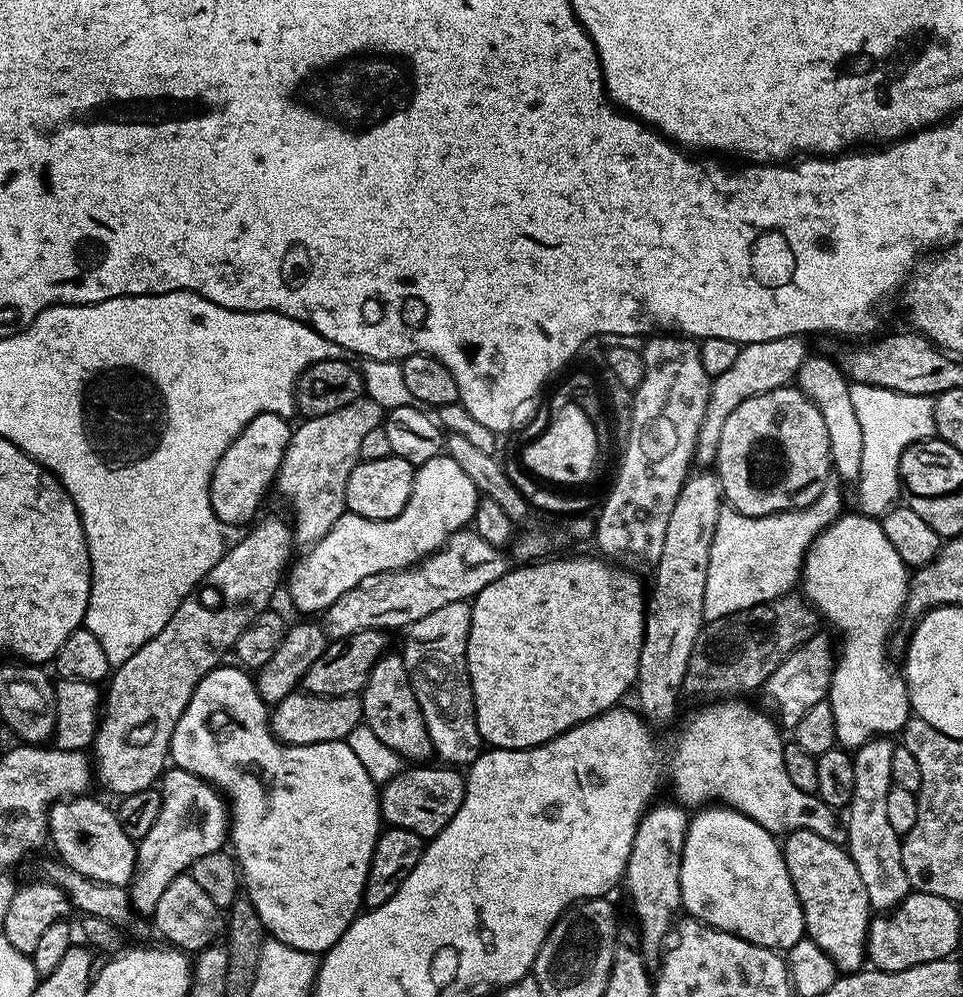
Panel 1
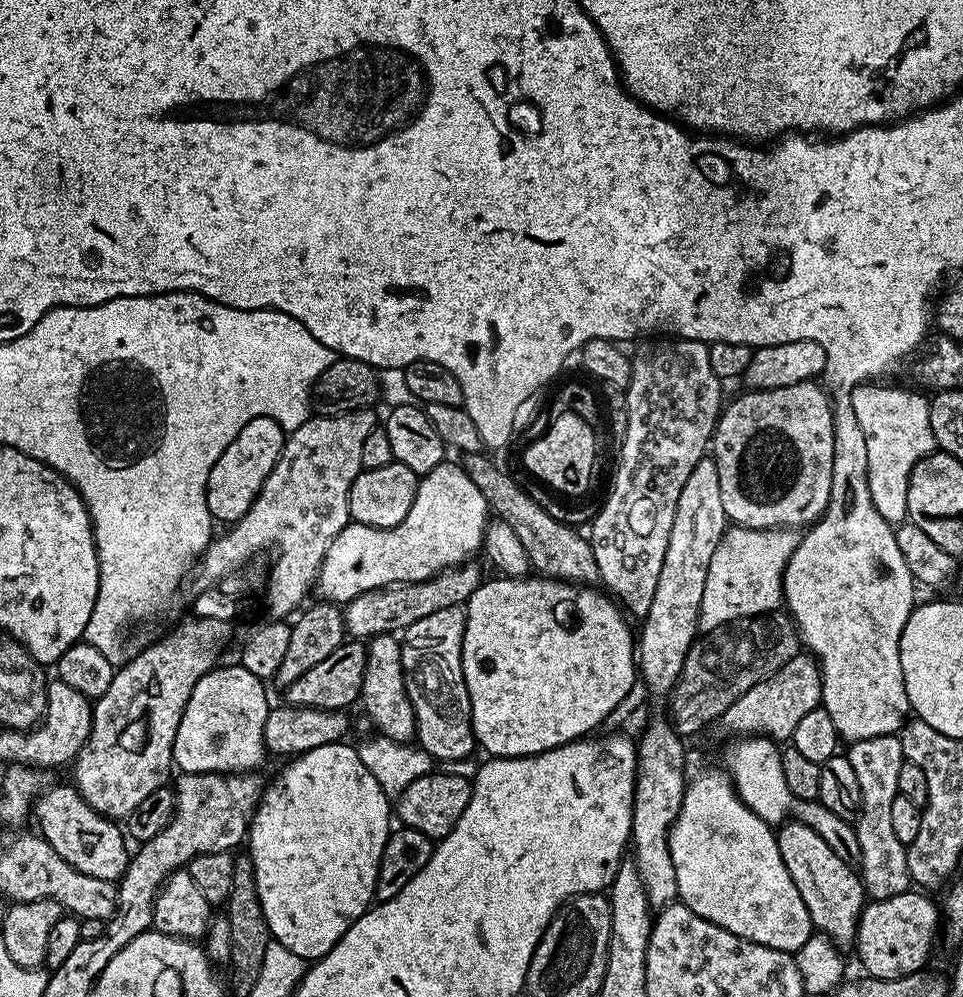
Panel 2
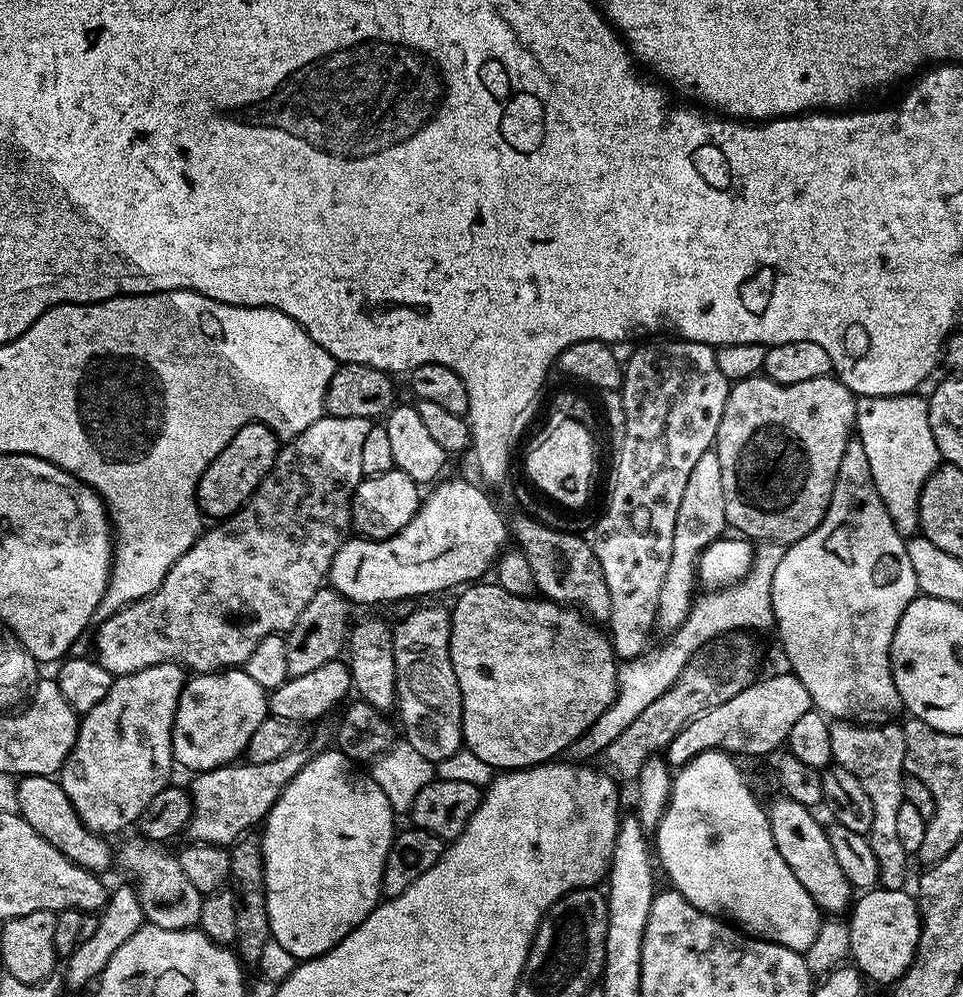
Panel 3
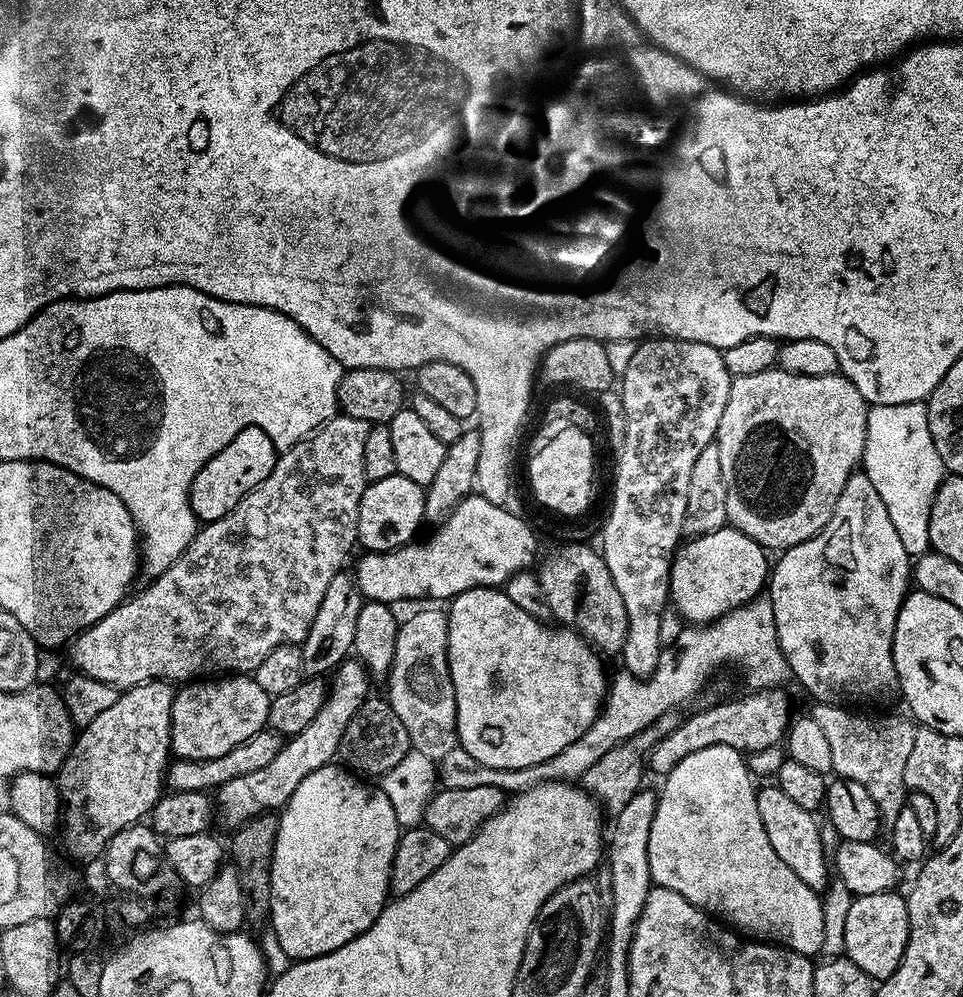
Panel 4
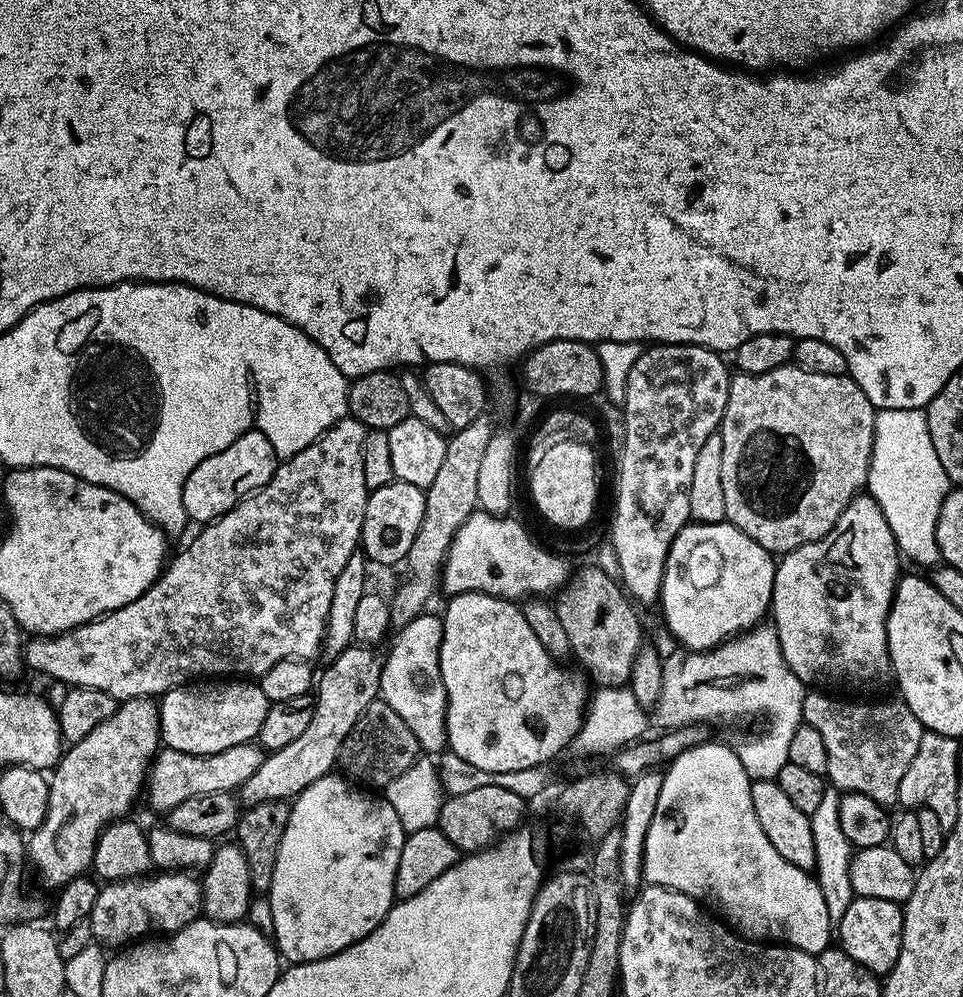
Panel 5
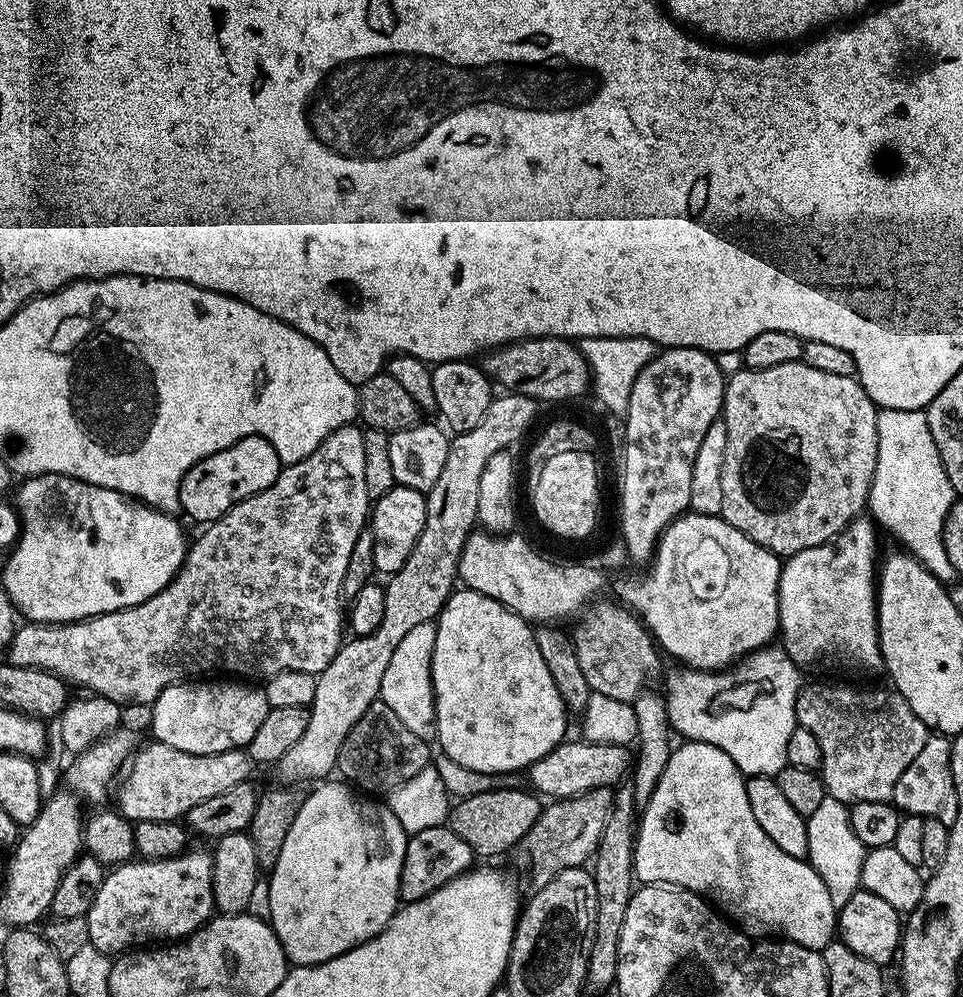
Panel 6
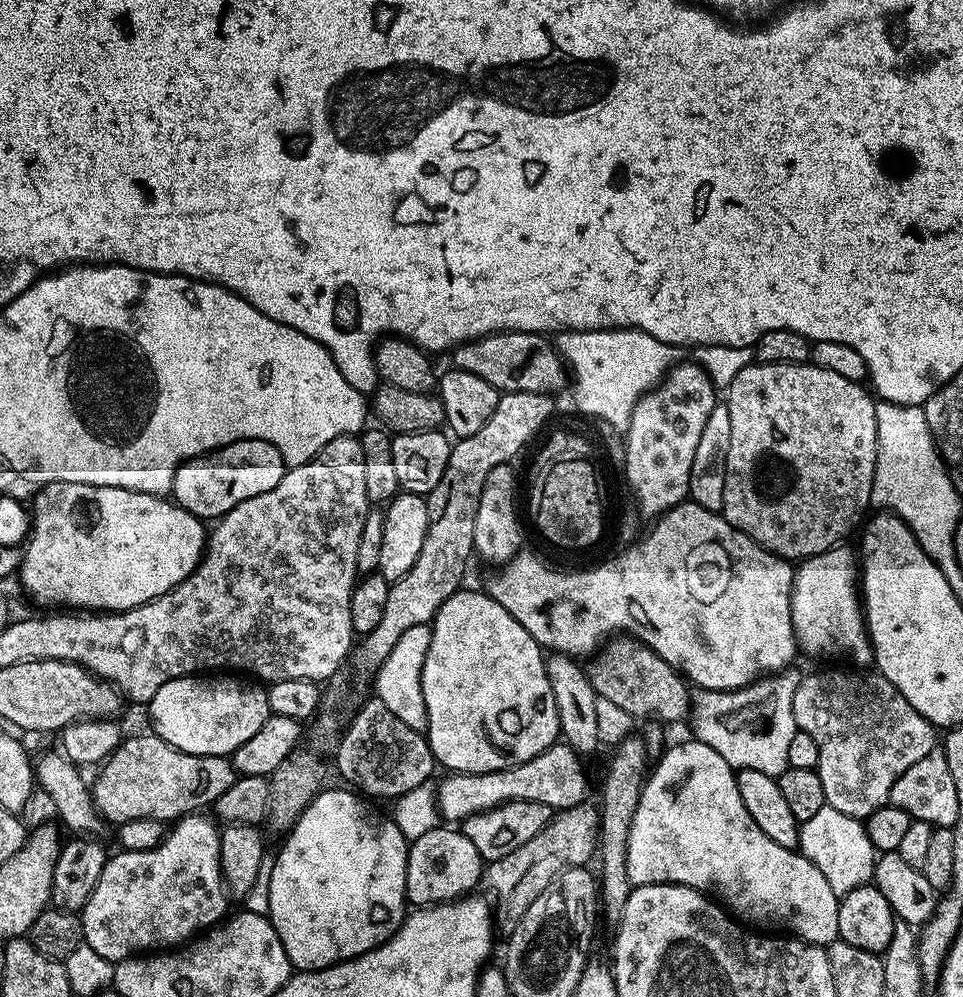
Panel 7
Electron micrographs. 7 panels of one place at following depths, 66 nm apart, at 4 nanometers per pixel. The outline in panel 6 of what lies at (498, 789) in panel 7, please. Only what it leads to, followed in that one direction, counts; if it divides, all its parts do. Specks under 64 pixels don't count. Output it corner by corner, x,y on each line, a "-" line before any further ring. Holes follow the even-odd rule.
583,738
569,739
559,744
550,754
538,758
531,768
527,769
526,776
533,789
541,797
552,800
565,800
584,794
595,788
612,788
619,785
620,780
629,775
634,764
634,752
627,744
599,744

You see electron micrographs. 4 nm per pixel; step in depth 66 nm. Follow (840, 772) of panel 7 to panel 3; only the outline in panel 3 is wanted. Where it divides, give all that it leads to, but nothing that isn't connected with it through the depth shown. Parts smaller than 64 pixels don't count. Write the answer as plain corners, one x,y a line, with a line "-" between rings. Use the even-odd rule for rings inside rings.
838,720
830,723
830,750
832,759
840,764
858,782
872,803
874,822
866,839
876,855
876,866
880,872
879,883
886,888
903,885
904,875
908,872
909,853
898,842
898,824
896,822
898,806
905,803
904,798
904,730
899,723
854,724
850,720

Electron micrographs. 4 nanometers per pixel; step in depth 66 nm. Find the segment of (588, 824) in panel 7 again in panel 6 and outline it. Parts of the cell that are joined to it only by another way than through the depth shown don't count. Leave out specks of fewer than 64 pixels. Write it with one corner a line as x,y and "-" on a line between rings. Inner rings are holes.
595,788
574,798
552,800
541,807
538,822
530,826
522,842
524,856
532,863
533,889
546,886
562,870
585,867
595,857
598,842
602,842
602,830
606,830
606,818
610,818
612,793
612,788

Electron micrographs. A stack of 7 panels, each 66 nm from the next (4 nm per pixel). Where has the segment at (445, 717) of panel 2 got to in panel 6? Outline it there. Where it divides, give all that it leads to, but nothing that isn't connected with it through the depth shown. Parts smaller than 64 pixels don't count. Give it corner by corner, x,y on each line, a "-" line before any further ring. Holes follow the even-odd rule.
422,622
418,626
414,626
414,630
410,630
410,634
406,634
406,638
402,638
398,650
394,650
394,655
390,657
390,666
386,666
386,674
382,674
382,686
380,687
379,699
386,702
386,706
390,706
390,710
394,710
394,714
398,714
398,719
407,726
408,729
414,730
414,734
418,734
418,738
429,742
436,740
436,699
434,698
434,690
432,689
432,651
434,650
434,638
436,637
436,626
433,622

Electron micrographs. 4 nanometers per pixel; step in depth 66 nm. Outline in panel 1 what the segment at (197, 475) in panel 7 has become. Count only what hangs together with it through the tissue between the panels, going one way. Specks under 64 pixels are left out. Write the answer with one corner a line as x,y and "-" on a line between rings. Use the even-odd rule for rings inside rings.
258,414
258,418
249,422
242,434
238,434
238,438
230,442
226,454
222,454
210,482
210,506
220,519
221,525
247,525
257,515
255,512
259,510
264,495
267,494
268,488
270,492
276,475
280,473
280,463
293,434
288,423
285,417
278,414

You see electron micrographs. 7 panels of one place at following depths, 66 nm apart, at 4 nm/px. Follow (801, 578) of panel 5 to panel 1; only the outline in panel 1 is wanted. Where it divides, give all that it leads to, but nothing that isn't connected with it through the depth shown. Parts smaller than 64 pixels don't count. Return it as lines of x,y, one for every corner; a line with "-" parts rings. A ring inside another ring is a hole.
809,355
798,370
795,387
806,394
818,406
822,422
826,422
826,434
830,434
830,454
832,471
844,480
855,482
860,479
862,470
862,425
858,423
858,414
854,414
854,405
850,403
850,384
835,359
-
845,511
812,543
802,569
802,592
807,603
840,631
836,669
832,675
827,702
834,710
836,743
845,750
855,750
873,738
884,738
892,734
888,732
899,733
913,715
908,685
897,665
895,668
888,661
888,635
891,634
896,619
904,612
910,569
902,562
898,550
890,546
890,538
886,538
883,523
856,512

